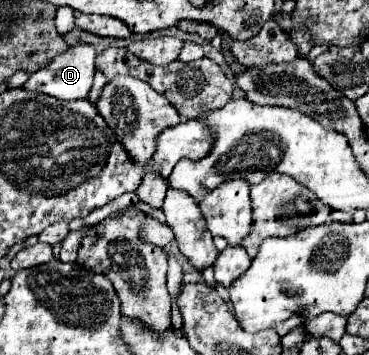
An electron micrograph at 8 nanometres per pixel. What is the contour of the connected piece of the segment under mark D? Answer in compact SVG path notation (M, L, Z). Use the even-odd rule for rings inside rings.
M78 42L68 46L66 52L58 54L56 58L52 58L44 68L36 70L34 74L30 74L28 82L24 84L26 90L34 90L34 92L42 92L48 96L56 96L60 100L80 100L80 98L88 98L88 92L92 88L92 80L94 80L94 66L96 60L96 48L94 44L86 44L86 42Z

